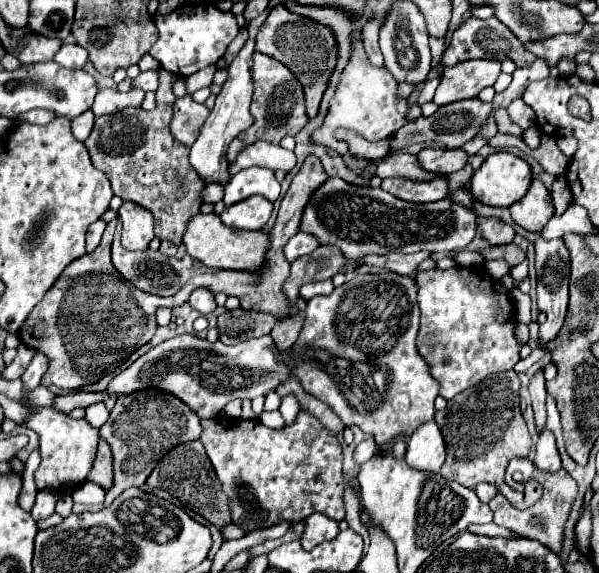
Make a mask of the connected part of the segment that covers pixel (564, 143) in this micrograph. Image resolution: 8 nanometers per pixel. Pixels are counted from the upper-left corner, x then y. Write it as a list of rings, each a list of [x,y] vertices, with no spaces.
[[[559,137],[557,145],[562,153],[568,157],[572,157],[578,148],[578,141],[573,137]]]

